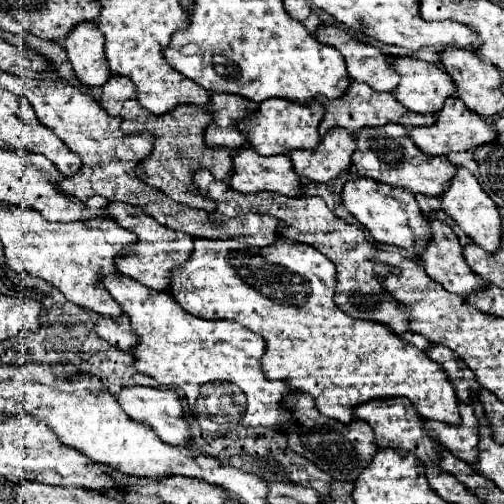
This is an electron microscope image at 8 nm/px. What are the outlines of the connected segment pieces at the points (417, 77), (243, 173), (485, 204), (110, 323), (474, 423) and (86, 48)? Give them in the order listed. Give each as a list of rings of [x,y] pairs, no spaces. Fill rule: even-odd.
[[[393,57],[389,59],[395,71],[401,75],[399,87],[393,91],[401,105],[405,105],[409,111],[417,113],[437,113],[443,109],[443,103],[447,97],[457,97],[455,81],[437,65],[415,59],[415,57]]]
[[[243,147],[233,155],[233,165],[235,173],[229,185],[239,193],[271,191],[287,197],[303,195],[303,183],[287,155],[263,157],[255,149]]]
[[[463,167],[457,169],[455,179],[451,181],[449,189],[441,195],[443,201],[443,211],[487,253],[495,253],[503,247],[501,243],[501,235],[503,235],[503,227],[501,227],[501,217],[499,217],[499,209],[495,205],[495,201],[481,189],[481,185],[477,183],[477,179]]]
[[[127,315],[119,319],[99,317],[99,321],[95,323],[95,331],[101,339],[105,339],[107,343],[115,345],[121,351],[131,351],[139,343],[139,337],[131,331],[131,323]]]
[[[459,403],[459,411],[461,411],[459,425],[447,425],[447,423],[439,423],[439,421],[423,421],[423,427],[447,451],[451,451],[455,457],[463,459],[467,465],[473,465],[473,463],[477,463],[477,455],[479,455],[479,451],[477,451],[479,421],[475,419],[475,411],[471,405]]]
[[[79,23],[63,41],[75,77],[87,87],[103,87],[113,75],[103,55],[103,35],[95,23]]]

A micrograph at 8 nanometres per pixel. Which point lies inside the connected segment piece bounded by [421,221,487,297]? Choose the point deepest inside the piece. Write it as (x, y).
(443, 260)

